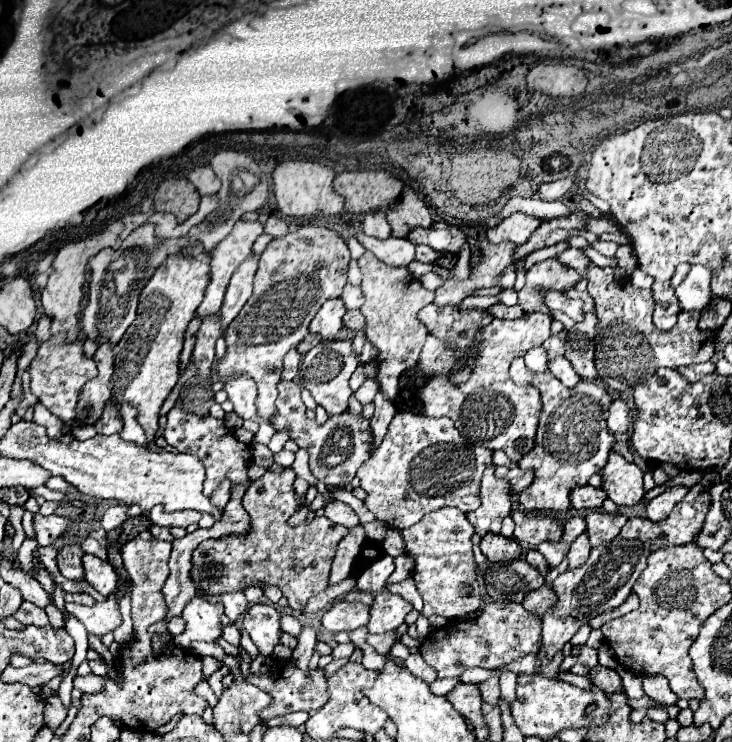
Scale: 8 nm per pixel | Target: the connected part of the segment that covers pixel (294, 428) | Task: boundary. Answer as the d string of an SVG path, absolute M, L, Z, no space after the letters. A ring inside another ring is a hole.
M278 382L278 398L276 398L276 414L272 416L272 426L276 432L290 430L290 440L294 440L300 448L310 454L310 470L316 480L324 482L328 488L338 488L342 484L352 482L356 470L372 456L372 428L370 420L362 414L342 412L338 416L330 416L322 426L316 420L308 420L304 414L304 402L300 400L300 384L298 382ZM318 466L328 468L330 474L318 474Z

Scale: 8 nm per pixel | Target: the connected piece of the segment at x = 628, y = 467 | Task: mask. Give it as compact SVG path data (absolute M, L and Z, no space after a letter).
M612 452L606 466L600 470L600 476L602 476L600 488L618 506L634 506L642 500L642 496L644 496L644 488L642 488L644 472L636 464L626 462L624 456Z

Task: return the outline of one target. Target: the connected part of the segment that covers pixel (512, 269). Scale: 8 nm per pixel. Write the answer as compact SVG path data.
M510 264L502 274L500 274L500 278L498 278L498 286L500 288L504 288L504 290L508 290L508 288L512 288L514 286L514 280L516 280L516 266L514 264Z

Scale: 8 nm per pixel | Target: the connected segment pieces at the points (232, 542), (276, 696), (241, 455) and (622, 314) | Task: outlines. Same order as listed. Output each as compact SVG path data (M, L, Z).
M284 468L282 474L268 470L260 480L250 484L242 498L242 506L250 514L250 530L244 536L204 540L192 554L192 580L198 590L206 594L224 594L244 590L246 586L272 584L284 592L292 610L302 612L312 596L328 588L330 564L348 528L332 524L326 516L316 516L312 524L302 522L292 528L288 518L300 510L292 486L294 478L296 474L292 468Z
M276 660L276 664L270 668L268 674L248 674L244 678L246 682L258 686L260 690L268 692L272 696L272 704L264 710L260 710L260 718L268 720L274 716L284 716L288 712L296 712L296 710L312 710L312 708L322 708L328 702L328 684L326 684L326 676L322 668L310 670L308 674L304 670L300 670L292 660Z
M174 408L168 412L168 422L166 422L166 430L164 430L164 438L170 446L174 446L178 452L186 452L186 454L194 454L202 460L204 468L206 468L206 480L204 480L204 494L210 496L214 492L214 488L224 480L230 478L232 484L242 484L248 482L246 470L250 466L250 446L248 444L240 444L234 434L226 428L224 420L214 418L214 416L196 416L188 410L180 410Z
M588 264L588 272L582 276L588 280L588 294L594 300L594 314L598 316L594 336L594 364L598 378L612 390L626 390L644 382L658 368L680 368L694 362L706 362L714 356L716 334L698 328L700 312L680 312L678 324L662 332L652 324L654 300L650 290L634 288L630 278L608 276L596 264Z

